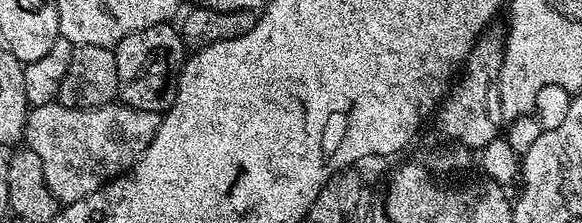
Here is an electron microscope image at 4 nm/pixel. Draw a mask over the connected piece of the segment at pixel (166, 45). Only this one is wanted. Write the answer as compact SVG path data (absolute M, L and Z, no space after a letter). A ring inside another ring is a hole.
M172 23L147 26L147 30L135 30L116 44L117 94L126 108L151 110L162 114L169 111L177 93L177 78L187 59L187 49L181 41L180 31Z

